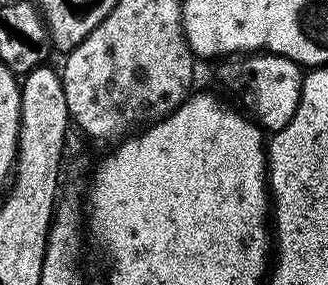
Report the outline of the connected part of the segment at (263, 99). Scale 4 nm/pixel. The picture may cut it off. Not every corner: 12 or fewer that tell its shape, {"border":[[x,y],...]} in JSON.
{"border":[[275,53],[224,60],[222,83],[264,130],[282,130],[304,72]]}

